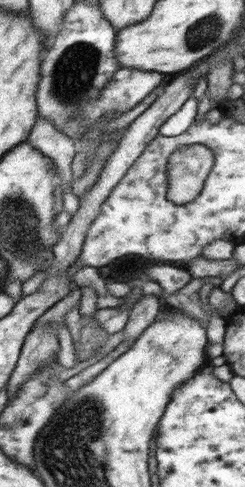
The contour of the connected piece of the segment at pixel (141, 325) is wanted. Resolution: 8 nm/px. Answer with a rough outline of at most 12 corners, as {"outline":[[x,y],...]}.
{"outline":[[142,295],[129,311],[124,342],[157,319],[160,299]]}

